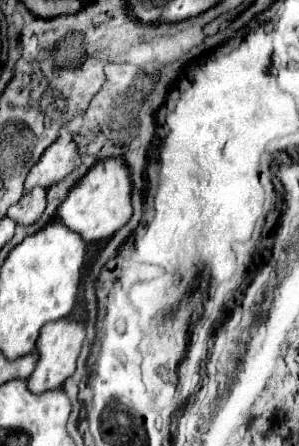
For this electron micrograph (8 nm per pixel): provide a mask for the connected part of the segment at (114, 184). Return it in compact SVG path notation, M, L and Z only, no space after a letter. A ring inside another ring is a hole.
M105 158L99 160L67 194L65 202L57 210L57 218L81 234L85 242L105 240L111 238L119 228L123 228L131 218L131 172L127 164L123 164L123 158Z

